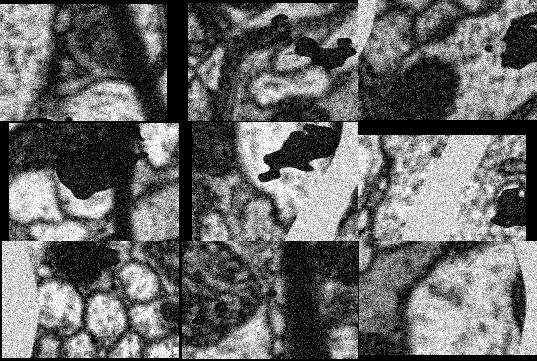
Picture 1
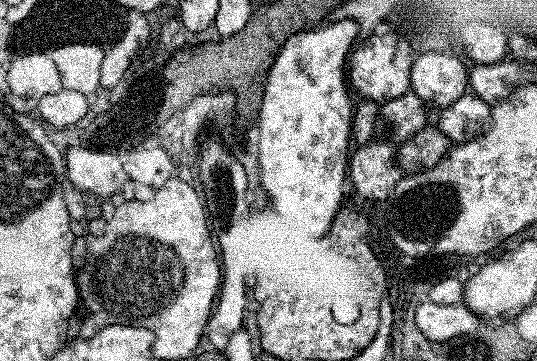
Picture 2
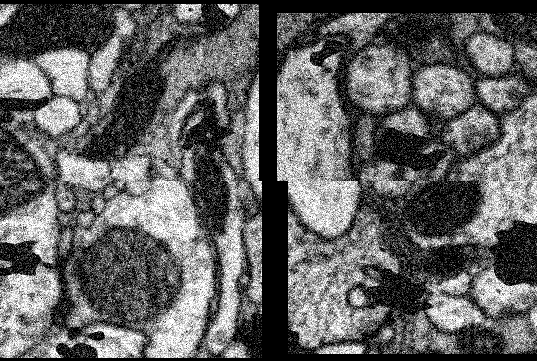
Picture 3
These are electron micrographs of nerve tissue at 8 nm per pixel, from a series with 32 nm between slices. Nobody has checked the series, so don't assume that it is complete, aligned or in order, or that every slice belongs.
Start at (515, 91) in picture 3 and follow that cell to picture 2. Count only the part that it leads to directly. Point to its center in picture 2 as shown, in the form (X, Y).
(494, 83)

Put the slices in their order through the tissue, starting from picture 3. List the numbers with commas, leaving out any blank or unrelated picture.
3, 2, 1

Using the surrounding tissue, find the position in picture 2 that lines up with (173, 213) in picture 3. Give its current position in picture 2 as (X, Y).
(181, 217)

